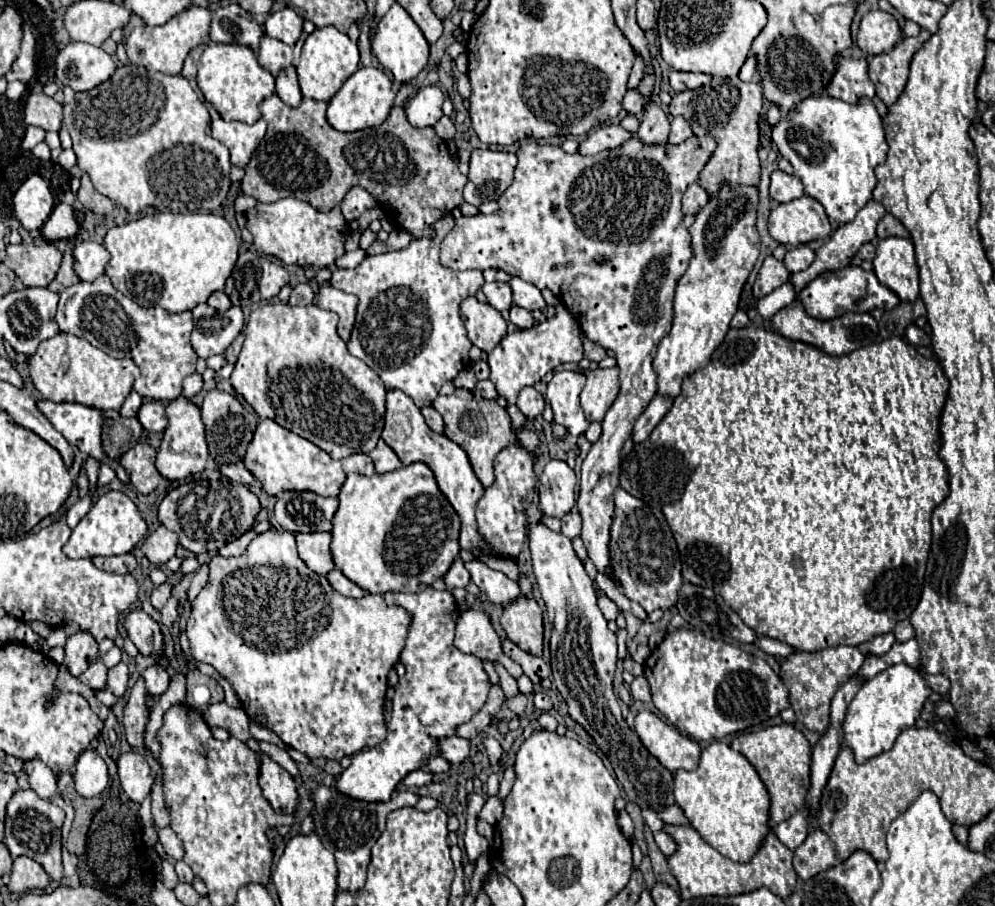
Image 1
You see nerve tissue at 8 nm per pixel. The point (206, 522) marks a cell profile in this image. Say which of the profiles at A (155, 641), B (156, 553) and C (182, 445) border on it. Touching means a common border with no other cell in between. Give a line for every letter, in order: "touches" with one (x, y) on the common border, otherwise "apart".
A: apart
B: touches (171, 530)
C: touches (188, 477)

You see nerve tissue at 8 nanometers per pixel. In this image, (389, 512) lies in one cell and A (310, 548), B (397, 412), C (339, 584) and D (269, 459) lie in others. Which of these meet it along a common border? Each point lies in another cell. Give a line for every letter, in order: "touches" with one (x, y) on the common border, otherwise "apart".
A: touches (330, 550)
B: touches (443, 494)
C: touches (351, 580)
D: touches (350, 473)

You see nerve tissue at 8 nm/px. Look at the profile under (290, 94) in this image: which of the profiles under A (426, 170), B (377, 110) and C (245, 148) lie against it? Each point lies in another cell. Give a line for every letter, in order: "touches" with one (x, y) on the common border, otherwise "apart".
A: touches (285, 103)
B: apart
C: apart

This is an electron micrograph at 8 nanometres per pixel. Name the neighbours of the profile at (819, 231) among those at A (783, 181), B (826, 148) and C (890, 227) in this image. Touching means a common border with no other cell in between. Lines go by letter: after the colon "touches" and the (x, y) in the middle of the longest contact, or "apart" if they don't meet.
A: touches (790, 200)
B: touches (821, 204)
C: apart

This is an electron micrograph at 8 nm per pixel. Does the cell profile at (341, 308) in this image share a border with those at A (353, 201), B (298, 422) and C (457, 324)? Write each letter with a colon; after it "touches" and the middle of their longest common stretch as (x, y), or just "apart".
A: apart
B: touches (336, 317)
C: touches (356, 306)

